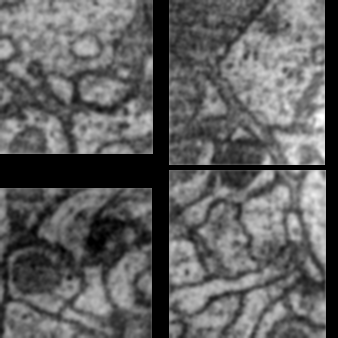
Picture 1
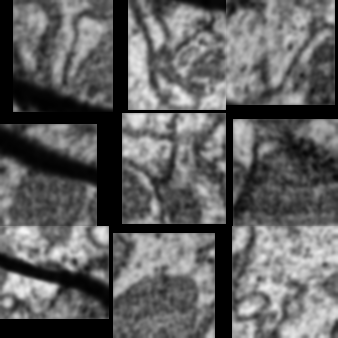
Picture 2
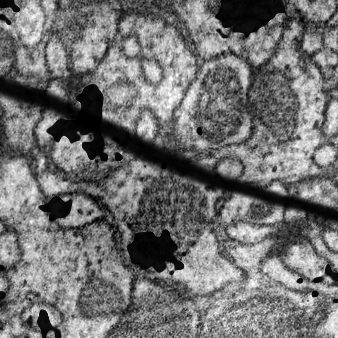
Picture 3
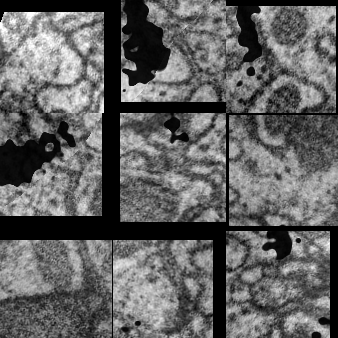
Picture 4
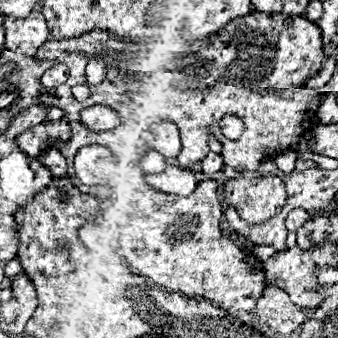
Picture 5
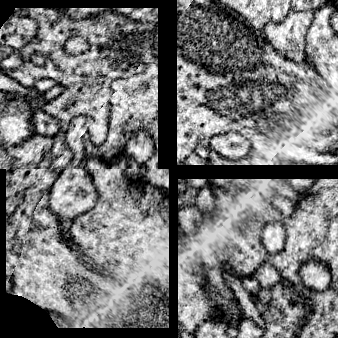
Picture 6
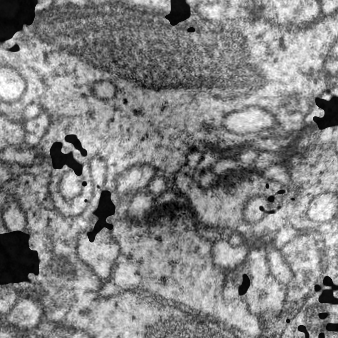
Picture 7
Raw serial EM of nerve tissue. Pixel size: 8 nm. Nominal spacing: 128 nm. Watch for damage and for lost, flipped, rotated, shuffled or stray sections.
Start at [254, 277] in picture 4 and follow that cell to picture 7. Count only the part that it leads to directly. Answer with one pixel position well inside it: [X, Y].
[287, 233]

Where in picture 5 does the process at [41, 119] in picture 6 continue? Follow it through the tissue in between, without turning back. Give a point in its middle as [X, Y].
[53, 161]

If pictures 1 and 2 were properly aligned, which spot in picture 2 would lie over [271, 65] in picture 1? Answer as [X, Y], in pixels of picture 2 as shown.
[327, 253]

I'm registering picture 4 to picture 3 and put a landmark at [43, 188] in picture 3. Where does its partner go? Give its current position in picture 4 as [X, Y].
[18, 126]

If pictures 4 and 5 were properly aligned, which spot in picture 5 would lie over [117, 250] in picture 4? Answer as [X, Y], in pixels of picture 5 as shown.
[187, 252]

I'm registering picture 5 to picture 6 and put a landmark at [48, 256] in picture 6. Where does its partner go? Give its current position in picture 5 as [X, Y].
[118, 295]

